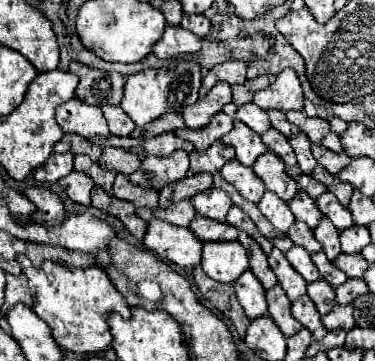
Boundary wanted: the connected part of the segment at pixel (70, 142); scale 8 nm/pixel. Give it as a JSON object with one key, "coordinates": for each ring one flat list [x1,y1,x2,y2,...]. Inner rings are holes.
{"coordinates":[[64,134,64,138,54,146,54,152,68,152,68,148,70,148,72,154,86,154,94,162,98,162,100,156,102,156,100,146,94,146,88,138,78,136,78,134]]}

